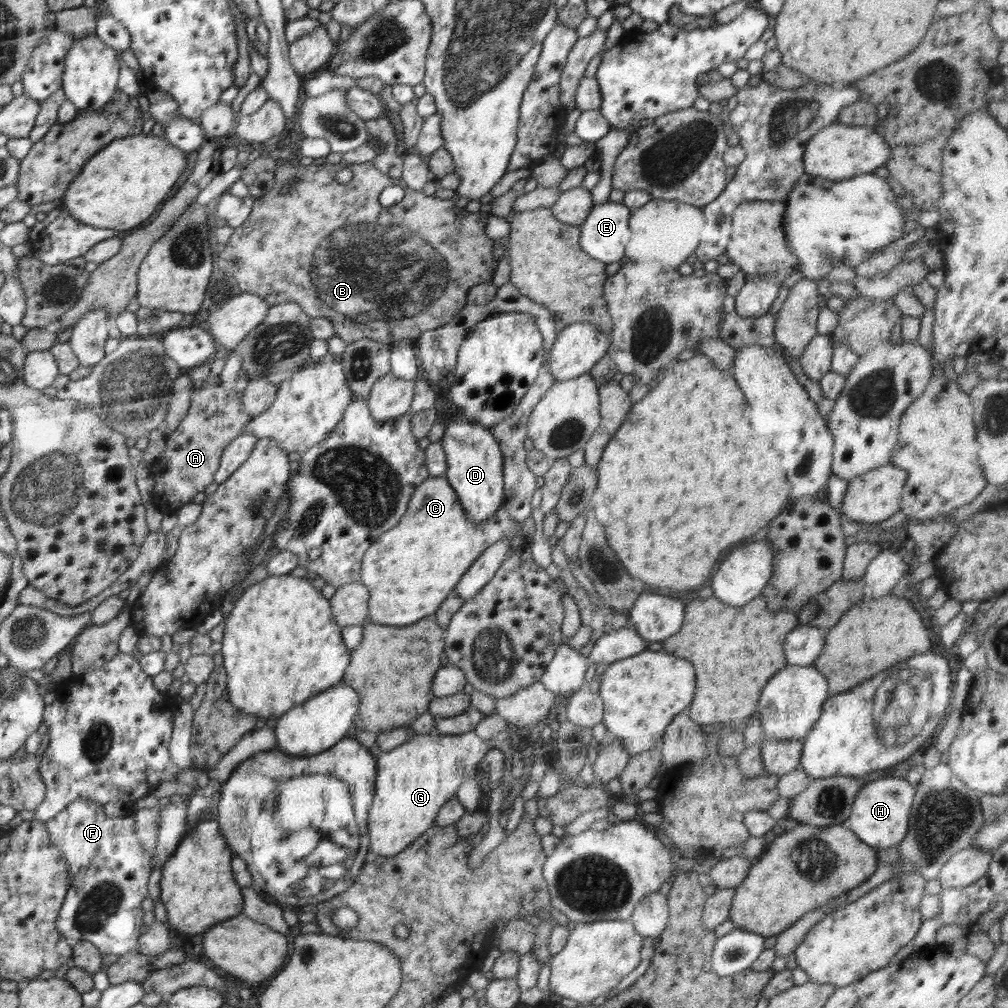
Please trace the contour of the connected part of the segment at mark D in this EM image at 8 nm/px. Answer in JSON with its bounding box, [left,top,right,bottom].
[442,416,504,523]

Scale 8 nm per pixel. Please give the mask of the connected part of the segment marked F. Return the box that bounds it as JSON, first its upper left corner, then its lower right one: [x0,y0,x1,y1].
[46,800,153,956]

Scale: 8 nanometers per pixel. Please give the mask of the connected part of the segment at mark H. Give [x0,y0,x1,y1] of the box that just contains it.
[843,778,915,849]

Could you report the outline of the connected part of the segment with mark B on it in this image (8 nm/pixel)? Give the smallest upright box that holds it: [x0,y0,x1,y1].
[218,159,498,345]

